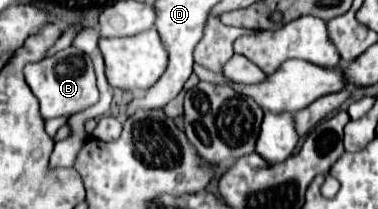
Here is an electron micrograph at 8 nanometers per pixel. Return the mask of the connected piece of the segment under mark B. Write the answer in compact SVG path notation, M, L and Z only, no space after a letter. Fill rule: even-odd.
M76 47L62 49L62 51L54 53L52 57L46 57L38 63L26 65L24 77L26 77L26 83L30 85L32 93L40 101L42 119L78 113L78 111L90 107L90 105L94 105L100 97L98 87L96 87L96 73L94 73L92 55L86 55ZM72 57L74 57L74 67L72 67Z

